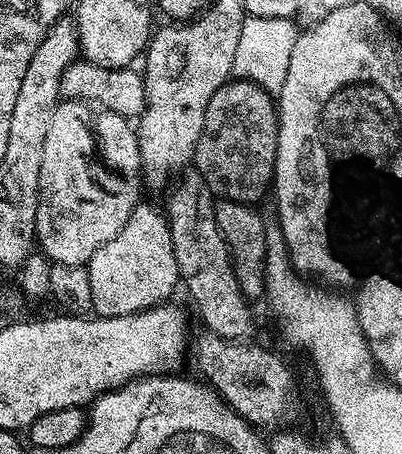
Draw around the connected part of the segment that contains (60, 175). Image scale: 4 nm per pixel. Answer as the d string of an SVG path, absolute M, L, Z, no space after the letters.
M70 99L60 100L59 106L53 111L53 119L49 119L49 131L45 131L45 148L41 150L41 175L39 176L39 202L37 203L37 219L35 220L35 241L38 248L43 254L47 256L48 261L56 265L74 265L76 267L86 266L88 259L92 257L97 251L97 247L105 247L105 243L109 243L109 239L113 239L113 235L117 235L117 231L121 231L121 227L125 227L125 223L129 219L129 215L133 215L135 206L140 204L141 197L139 197L139 181L141 185L141 178L143 177L143 160L139 154L139 135L136 126L130 120L121 115L117 115L108 109L98 108L86 101L73 101Z

